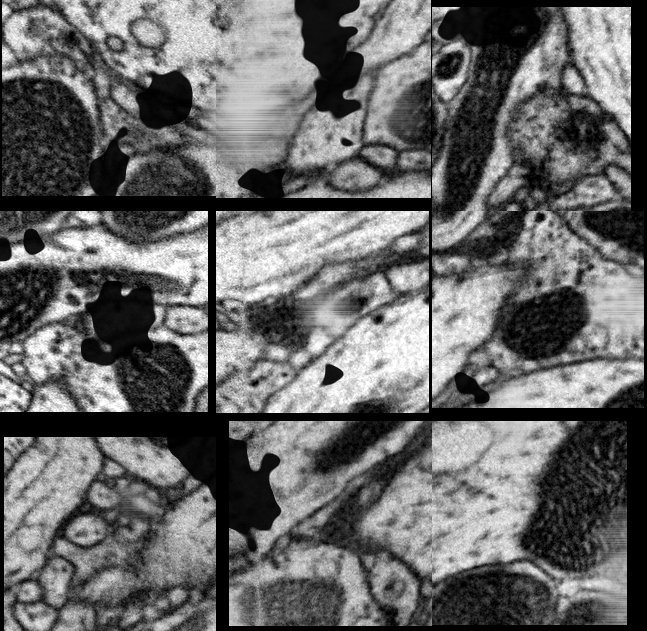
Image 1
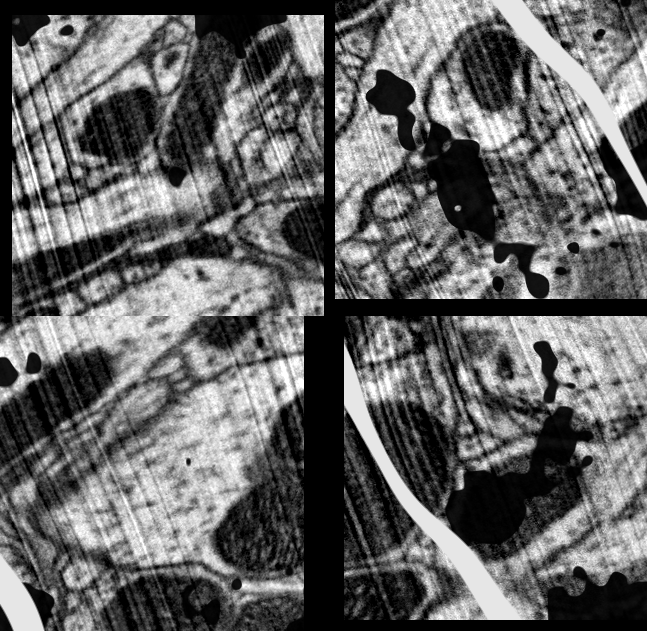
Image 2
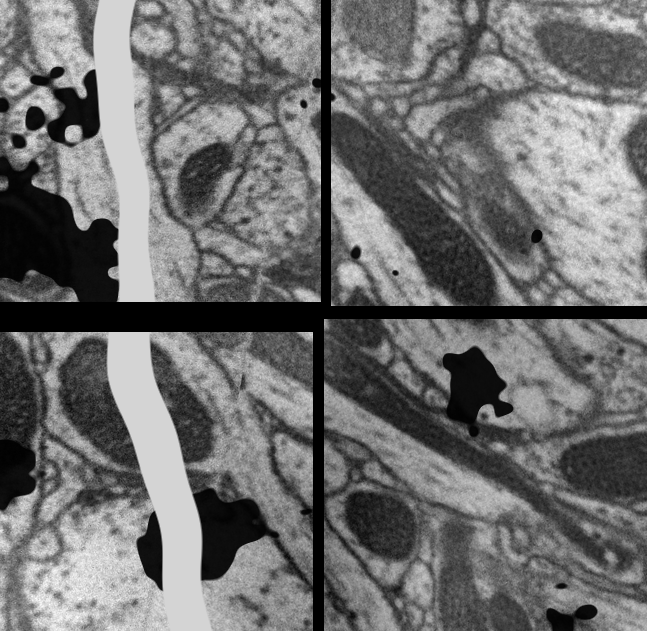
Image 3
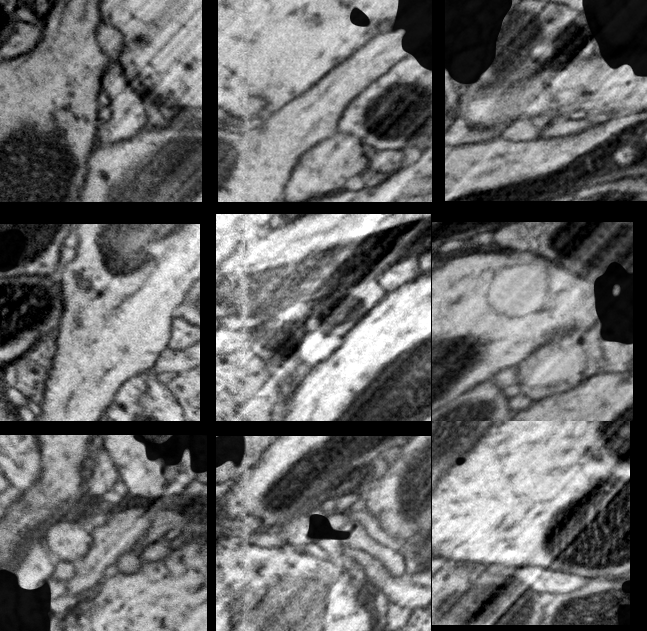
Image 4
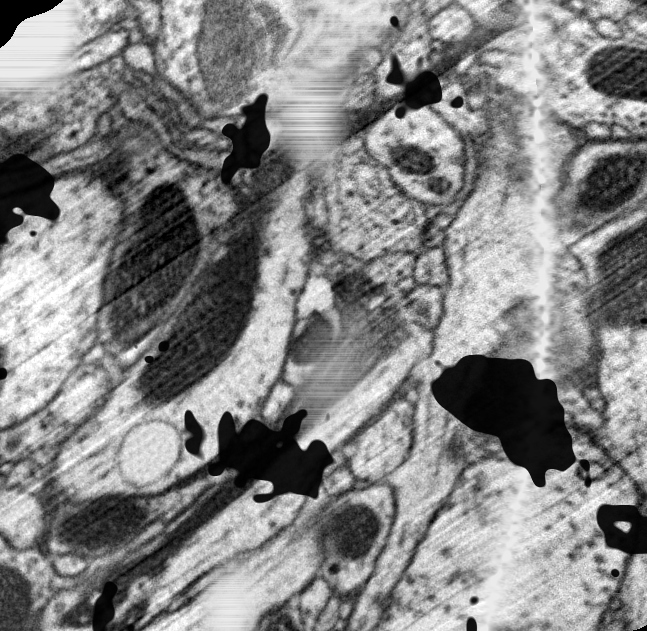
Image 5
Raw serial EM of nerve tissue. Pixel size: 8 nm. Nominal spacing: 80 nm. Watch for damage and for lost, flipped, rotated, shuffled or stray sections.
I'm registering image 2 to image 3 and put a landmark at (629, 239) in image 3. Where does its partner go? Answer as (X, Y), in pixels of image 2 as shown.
(262, 439)

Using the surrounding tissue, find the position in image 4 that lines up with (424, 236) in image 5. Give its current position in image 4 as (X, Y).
(177, 365)

